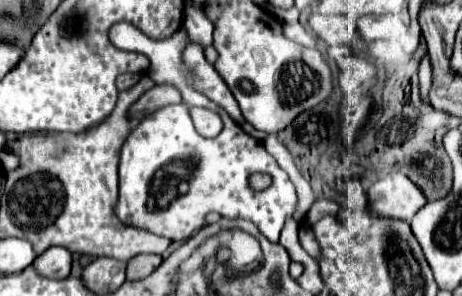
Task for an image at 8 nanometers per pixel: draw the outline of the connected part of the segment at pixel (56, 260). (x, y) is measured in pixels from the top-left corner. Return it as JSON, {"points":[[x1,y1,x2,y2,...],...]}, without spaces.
{"points":[[50,247,32,263,36,273,52,279,66,279,70,275,70,265,72,265,72,255,62,247]]}

